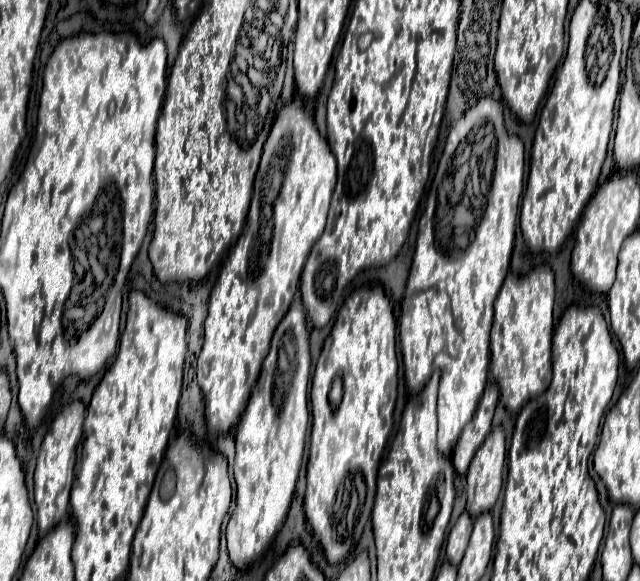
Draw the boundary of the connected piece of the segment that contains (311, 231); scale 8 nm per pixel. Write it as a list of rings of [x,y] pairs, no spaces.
[[[294,98],[284,104],[266,138],[258,174],[254,180],[254,194],[248,218],[240,238],[224,260],[220,276],[210,292],[208,318],[204,322],[204,346],[198,356],[198,384],[206,402],[206,422],[210,438],[218,432],[228,432],[244,412],[250,390],[260,374],[262,360],[268,354],[272,334],[284,318],[294,292],[298,290],[304,262],[326,226],[326,214],[336,184],[336,158],[328,142],[320,136],[310,112],[304,110],[302,100]]]

